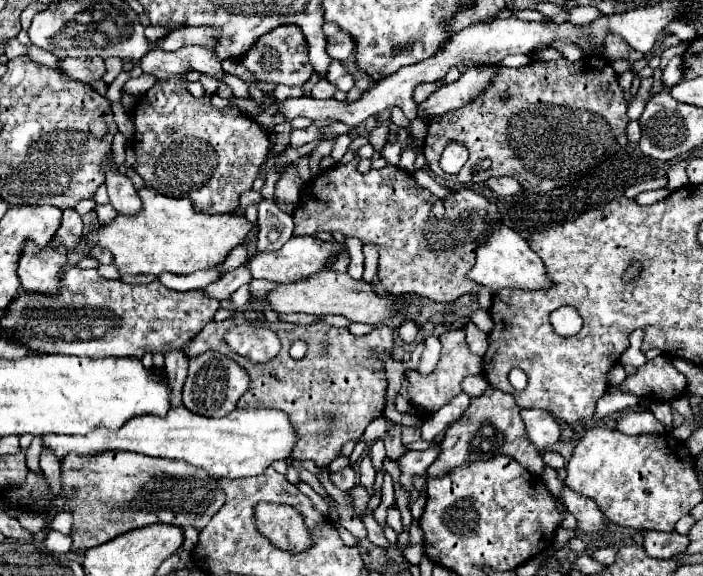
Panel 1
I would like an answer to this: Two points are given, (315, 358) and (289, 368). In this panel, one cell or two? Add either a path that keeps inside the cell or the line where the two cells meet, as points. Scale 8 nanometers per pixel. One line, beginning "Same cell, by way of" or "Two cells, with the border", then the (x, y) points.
Same cell, by way of (302, 365)

